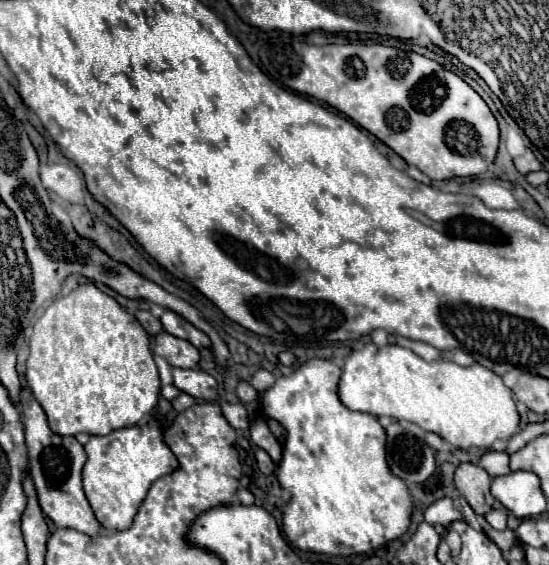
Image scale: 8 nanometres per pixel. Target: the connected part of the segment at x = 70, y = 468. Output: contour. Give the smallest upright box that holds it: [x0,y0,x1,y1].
[19,388,103,536]

